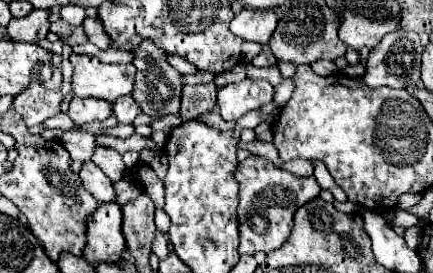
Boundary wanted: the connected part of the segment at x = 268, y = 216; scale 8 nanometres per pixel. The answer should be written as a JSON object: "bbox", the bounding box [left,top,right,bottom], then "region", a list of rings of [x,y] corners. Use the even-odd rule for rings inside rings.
{"bbox":[237,156,321,254],"region":[[[261,156],[247,158],[239,164],[237,172],[239,182],[239,230],[241,230],[241,242],[239,252],[255,254],[255,252],[271,252],[277,250],[291,234],[293,226],[293,214],[299,206],[309,202],[311,198],[319,196],[321,186],[317,184],[315,176],[297,176],[293,172],[277,168],[273,162]]]}

